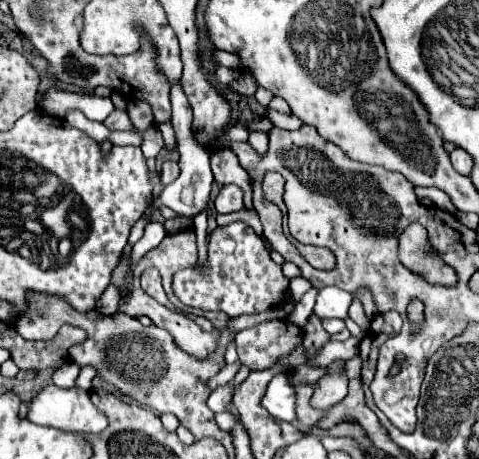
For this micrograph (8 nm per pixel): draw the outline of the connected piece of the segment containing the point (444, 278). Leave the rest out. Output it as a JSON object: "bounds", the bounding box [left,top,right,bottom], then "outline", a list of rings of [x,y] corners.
{"bounds":[399,223,457,285],"outline":[[[411,223],[399,237],[399,261],[417,275],[423,275],[431,285],[457,285],[457,273],[443,261],[439,261],[427,249],[427,229],[419,223]]]}

